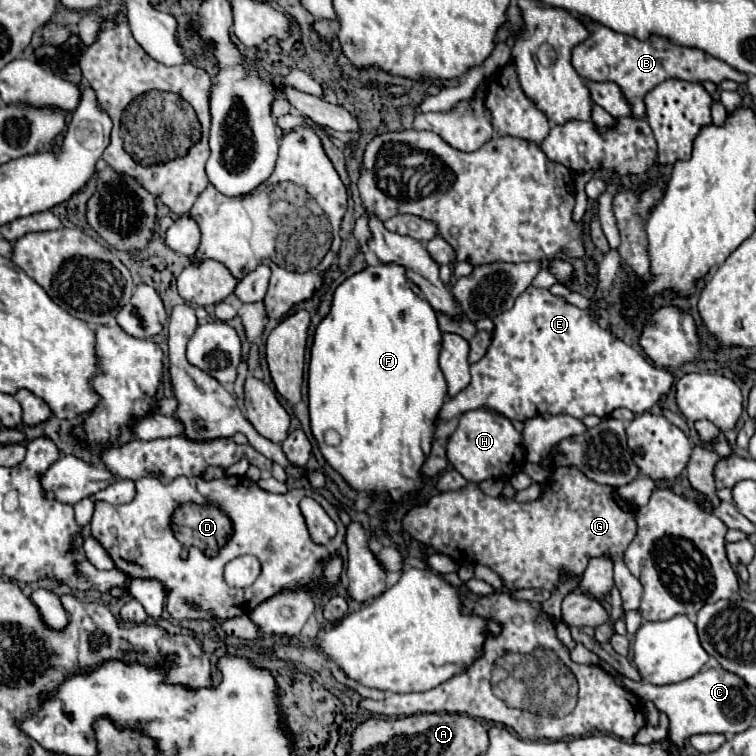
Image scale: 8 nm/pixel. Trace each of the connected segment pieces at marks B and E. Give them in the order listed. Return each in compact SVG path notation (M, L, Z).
M592 20L586 22L586 28L588 28L590 36L572 50L574 70L584 80L618 84L624 98L628 100L628 104L632 108L632 114L638 118L646 116L644 96L664 80L676 78L676 80L686 80L686 82L696 82L696 84L702 84L706 80L710 80L714 84L720 84L722 80L734 80L734 82L742 84L748 80L746 74L740 74L738 70L730 68L728 64L724 64L716 58L714 58L714 62L704 62L706 54L702 50L676 46L664 36L650 34L646 40L638 40L636 36L616 34L614 30L610 30L602 24L596 24Z
M526 288L526 292L518 296L510 310L494 318L494 324L496 328L486 356L470 366L472 382L458 396L446 400L438 422L478 408L488 408L520 422L534 418L536 412L570 414L574 418L584 418L588 414L608 418L616 408L628 408L634 414L644 414L656 406L662 394L670 392L674 384L672 372L654 366L638 350L624 344L622 340L616 340L608 330L602 330L596 322L594 308L576 308L562 296L554 296L544 288Z

